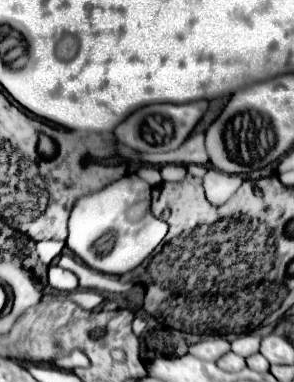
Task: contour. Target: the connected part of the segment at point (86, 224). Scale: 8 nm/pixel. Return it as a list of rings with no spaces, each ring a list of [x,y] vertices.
[[[126,174],[104,190],[76,202],[68,222],[66,246],[98,272],[126,274],[152,254],[166,232],[168,224],[150,212],[150,184],[138,174]]]

